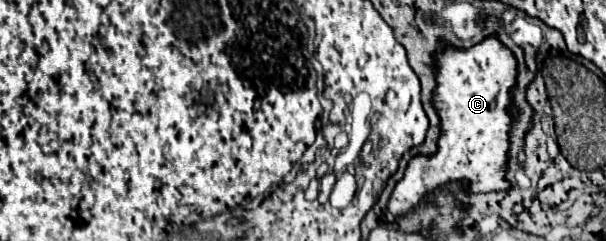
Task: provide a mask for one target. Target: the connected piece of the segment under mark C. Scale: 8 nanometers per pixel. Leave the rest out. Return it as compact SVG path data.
M488 37L482 43L470 47L470 49L454 49L446 47L442 53L438 53L438 87L434 91L434 105L440 115L441 134L438 139L438 149L434 157L414 157L408 165L402 181L396 185L388 209L394 215L404 215L412 207L416 207L424 193L434 191L436 187L448 183L448 181L470 181L472 193L488 193L491 191L504 191L510 189L510 183L505 178L507 172L508 151L508 127L512 123L512 117L508 115L508 107L512 103L512 87L516 83L516 61L514 55L496 39Z

